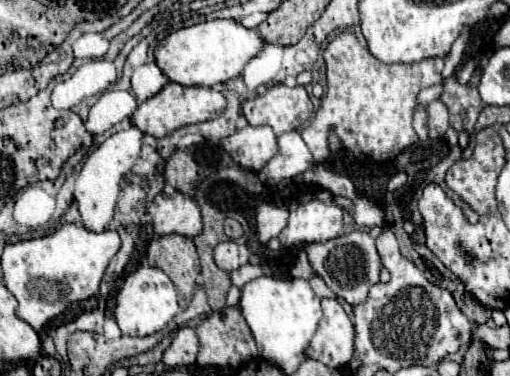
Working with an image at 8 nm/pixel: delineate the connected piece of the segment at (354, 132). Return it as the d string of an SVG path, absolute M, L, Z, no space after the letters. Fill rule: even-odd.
M342 32L328 44L324 60L328 68L328 92L314 122L302 130L302 138L316 162L324 162L330 154L330 126L336 126L344 148L360 162L394 160L400 150L418 142L412 126L416 94L442 80L444 58L428 58L418 64L384 64L364 50L354 34Z

